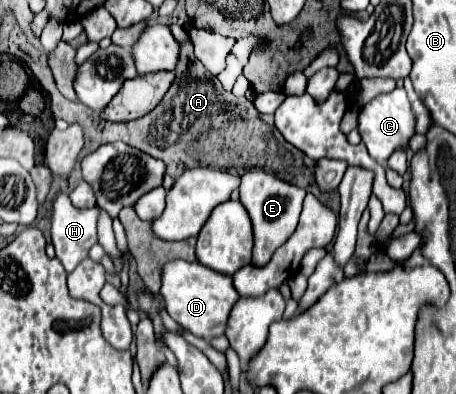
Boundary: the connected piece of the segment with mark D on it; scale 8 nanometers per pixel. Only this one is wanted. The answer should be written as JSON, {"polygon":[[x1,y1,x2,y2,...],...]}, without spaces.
{"polygon":[[176,259,176,261,168,261,162,267,160,279,162,279,160,295,164,299,164,307,176,323,180,323,192,335,202,337,206,341,224,335,224,321,228,319,232,305,238,301,238,293,232,285,230,275,216,273,200,263]]}

